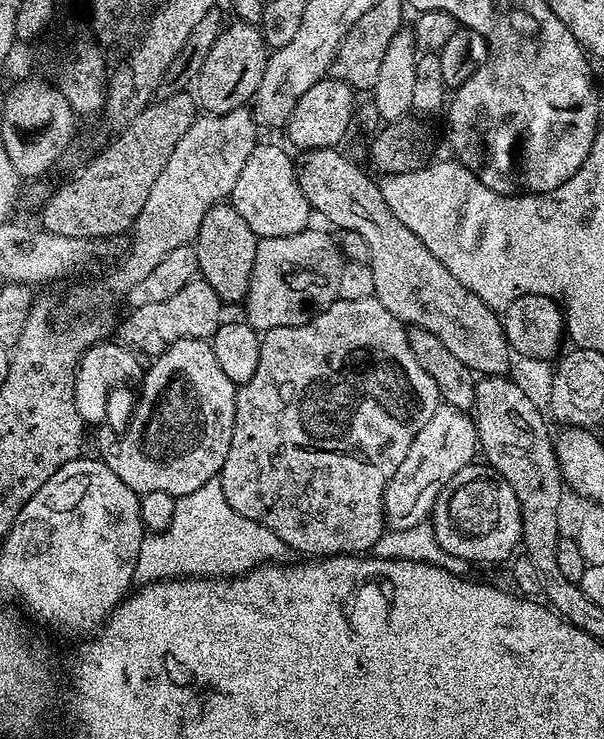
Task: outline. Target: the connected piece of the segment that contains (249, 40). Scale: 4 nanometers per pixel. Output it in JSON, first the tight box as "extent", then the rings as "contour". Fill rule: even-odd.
{"extent":[194,22,270,116],"contour":[[[243,22],[235,23],[229,28],[227,25],[214,46],[210,46],[210,54],[206,54],[206,62],[202,62],[202,70],[194,81],[194,99],[209,116],[245,107],[255,97],[266,70],[270,49],[259,27]]]}

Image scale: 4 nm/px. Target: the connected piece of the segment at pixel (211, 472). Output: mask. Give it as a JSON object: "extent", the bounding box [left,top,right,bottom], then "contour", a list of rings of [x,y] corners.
{"extent":[102,339,237,498],"contour":[[[207,339],[174,341],[151,362],[153,364],[148,364],[143,373],[144,385],[138,388],[138,399],[128,428],[119,433],[116,448],[108,448],[102,453],[102,459],[118,478],[122,478],[122,482],[126,482],[126,486],[138,494],[161,492],[164,496],[179,498],[194,494],[198,486],[219,477],[234,430],[237,385],[222,374],[218,358],[214,358],[214,350]]]}

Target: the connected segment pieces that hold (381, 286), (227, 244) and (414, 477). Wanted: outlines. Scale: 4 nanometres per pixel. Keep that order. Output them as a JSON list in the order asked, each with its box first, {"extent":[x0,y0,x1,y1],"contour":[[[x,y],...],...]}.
[{"extent":[296,147,510,375],"contour":[[[339,147],[303,151],[296,164],[296,177],[313,213],[321,212],[336,230],[362,234],[366,246],[370,246],[368,265],[374,270],[376,300],[404,325],[430,330],[430,334],[474,374],[505,375],[509,371],[510,349],[497,309],[486,306],[478,294],[466,290],[466,286],[426,250],[422,238],[418,238],[410,226],[398,222],[390,206],[386,206],[386,198],[382,198],[379,183],[340,151]]]},{"extent":[194,202,257,305],"contour":[[[221,202],[206,210],[206,218],[198,226],[194,241],[199,275],[217,292],[225,305],[243,301],[248,294],[248,283],[252,277],[252,263],[256,257],[257,237],[242,219],[242,214],[232,208],[231,203]]]},{"extent":[384,403,478,531],"contour":[[[441,403],[434,410],[430,422],[414,434],[414,442],[410,442],[410,450],[406,450],[406,458],[394,470],[394,478],[384,491],[384,523],[391,531],[408,530],[410,526],[418,526],[429,519],[432,507],[436,505],[438,494],[466,465],[473,463],[478,452],[476,438],[476,421],[468,412],[459,412],[448,404]]]}]

